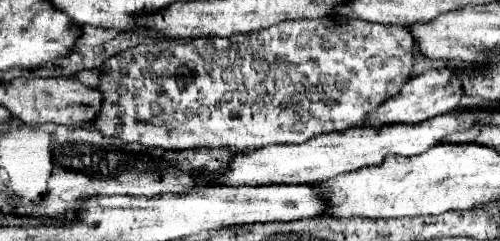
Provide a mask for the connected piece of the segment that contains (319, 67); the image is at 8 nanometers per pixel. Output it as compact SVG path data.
M322 18L322 20L304 20L304 22L280 22L268 30L250 32L250 34L234 34L228 38L194 38L194 40L158 40L138 44L128 48L110 60L104 62L102 68L102 84L100 92L104 96L102 110L94 122L94 126L106 136L118 136L124 142L138 142L144 146L160 146L164 150L188 150L188 148L230 148L230 150L258 150L270 144L300 144L318 134L346 130L350 126L362 126L366 118L386 102L398 94L400 86L410 80L414 68L416 44L408 28L404 26L378 26L358 18Z

